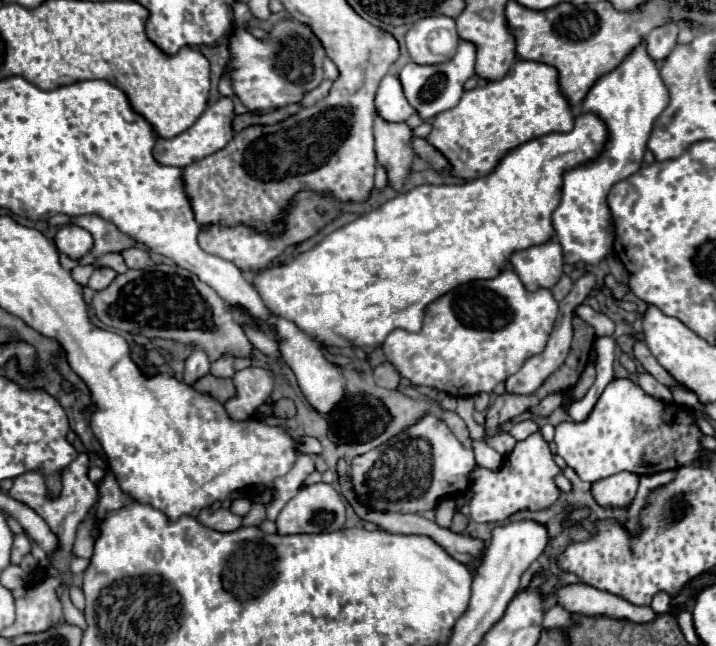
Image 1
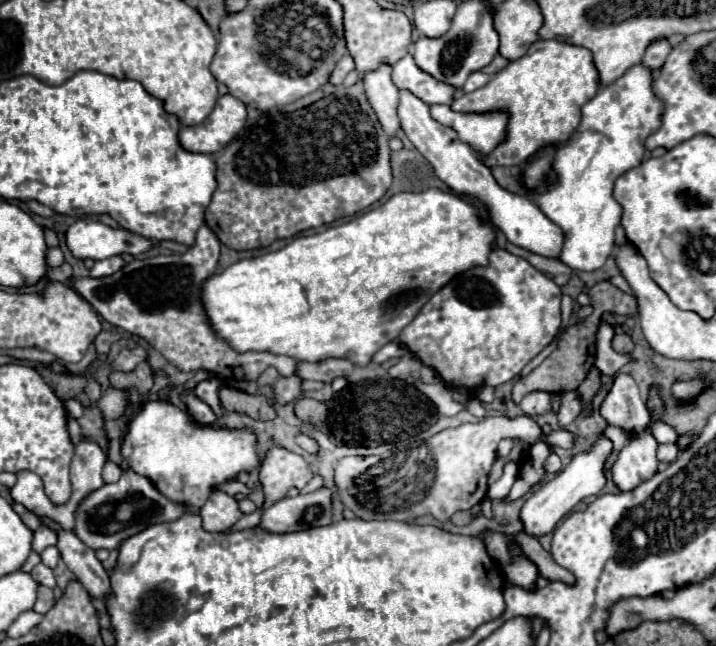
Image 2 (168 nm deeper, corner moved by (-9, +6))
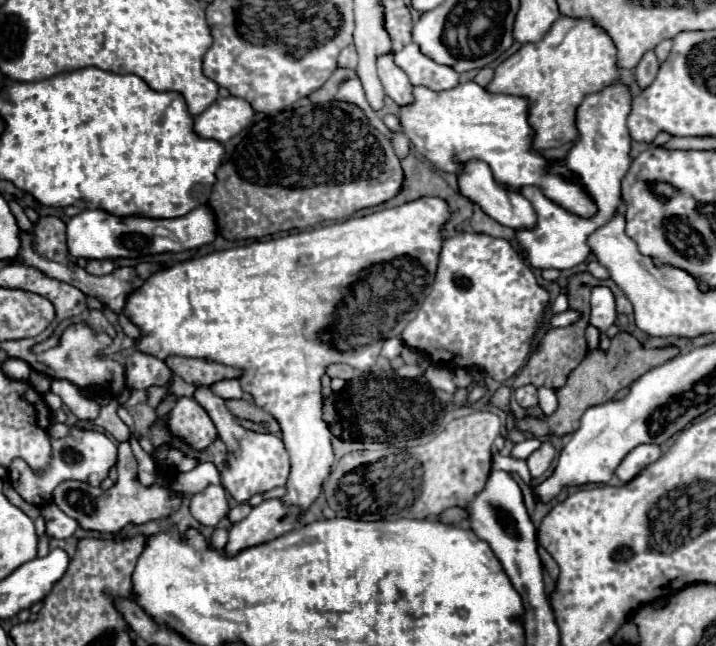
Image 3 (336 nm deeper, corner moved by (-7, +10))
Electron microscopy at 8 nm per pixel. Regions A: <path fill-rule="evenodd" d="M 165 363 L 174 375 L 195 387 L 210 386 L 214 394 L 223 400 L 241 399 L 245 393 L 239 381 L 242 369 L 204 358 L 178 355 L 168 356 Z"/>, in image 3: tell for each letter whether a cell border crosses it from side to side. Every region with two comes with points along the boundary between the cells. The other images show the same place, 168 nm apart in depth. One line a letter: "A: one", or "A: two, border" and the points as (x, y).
A: two, border (238, 379), (222, 379), (216, 381), (211, 387)

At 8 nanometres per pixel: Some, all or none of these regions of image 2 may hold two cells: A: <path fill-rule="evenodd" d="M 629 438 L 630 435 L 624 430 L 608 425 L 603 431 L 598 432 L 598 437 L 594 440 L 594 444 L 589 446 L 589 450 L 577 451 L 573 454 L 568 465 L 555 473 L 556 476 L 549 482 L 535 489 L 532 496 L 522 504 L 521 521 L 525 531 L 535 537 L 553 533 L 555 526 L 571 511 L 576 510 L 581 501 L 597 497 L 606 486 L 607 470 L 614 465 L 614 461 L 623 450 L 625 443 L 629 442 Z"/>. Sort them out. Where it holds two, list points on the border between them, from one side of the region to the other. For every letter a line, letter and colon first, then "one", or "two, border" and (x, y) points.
A: two, border (603, 431), (612, 443), (610, 455), (606, 459), (605, 465), (608, 469)

